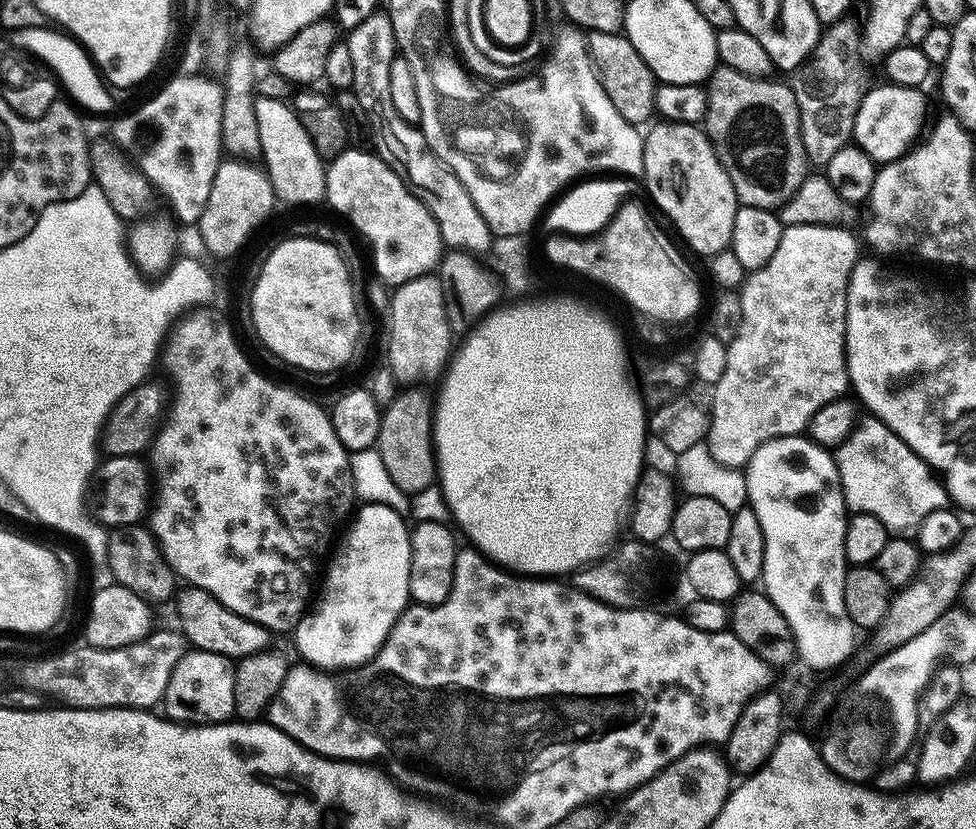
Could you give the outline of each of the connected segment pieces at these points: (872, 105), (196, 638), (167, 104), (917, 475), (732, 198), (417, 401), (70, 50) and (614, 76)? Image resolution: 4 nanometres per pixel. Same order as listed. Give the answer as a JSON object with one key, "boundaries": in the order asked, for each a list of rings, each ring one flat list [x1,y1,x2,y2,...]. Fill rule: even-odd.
{"boundaries":[[[889,82,881,83,877,88,876,85,869,87,864,93,858,106,858,114,854,118,852,131,852,140,856,147,876,161,877,165,888,164,906,155,921,139,925,131,924,119,928,116,928,100,920,88,907,88]],[[181,587,174,597,175,604,176,616,180,619,179,631,193,649,201,648,239,662,244,656,265,651,271,645,268,643,274,640,273,633,267,628,258,626,258,622,250,622,250,618,242,618,242,614,234,614,234,610,226,610,218,598,201,588]],[[204,74,174,76,153,100,146,101,137,112,122,117,113,126,111,135,121,148,128,150,136,132,144,132,147,128,152,131,152,141,138,164,152,188,160,188,172,203,175,219,181,225,199,225,206,198,210,198,210,186,214,186,214,174,222,159,224,90,217,81,215,84,207,80]],[[865,415,865,420,862,418,855,421,854,427,848,436,845,437,838,447,834,450,836,457,836,469,840,475,840,489,844,495,844,503,852,512,865,512,866,514,874,514,874,518,878,518,878,522,882,522,882,526,886,526,889,534,912,534,915,533,919,524,931,511,936,511,939,508,948,508,950,501,948,498,948,491,944,489,944,485,937,473,933,472,928,467,926,461,918,458,918,454,914,454,914,450,910,450,910,446,906,446,906,442,902,442,902,438,898,438,898,434,894,434,894,430,890,430,881,420,876,419,875,416]],[[656,122,648,130,649,132,646,132,644,136,644,175,642,183,648,187,648,196,651,203,654,205,656,201,660,200,656,208,664,204,659,211,662,212,665,208,668,208,668,211,664,213,665,217,669,212,672,212,672,215,666,218,667,223,672,228,680,224,680,227,674,230,675,235,684,244,692,240,687,247,691,248,691,246,696,244,691,251,697,257,705,256,705,258,711,258,716,256,719,254,716,248,723,251,720,244,728,248,724,240,727,240,731,245,732,235,734,234,734,214,738,207,738,201,734,190,734,182,730,182,730,174,726,174,722,162,716,157,714,146,709,142,708,134,703,127,694,124]],[[424,390,401,391,388,408,383,409,375,448,398,490,409,494,424,492,437,479,436,450,432,443,434,404]],[[51,27,43,28,17,28,11,33,12,40,20,48,29,48,31,55,37,61,43,62,50,69,51,75,73,96,71,99,85,113,88,112,108,112,112,108,112,96,109,85,103,75,92,63,91,56,80,47,79,43,71,35,63,31,55,30,51,32]],[[623,31,588,32,587,38,596,73,600,76,600,81,606,90,606,95,610,97,610,102,614,102,618,114,622,114,622,118,626,118,626,122,631,124,647,125,653,119,656,110,658,81,656,75,650,70,650,66,646,66,646,62,642,62,642,54,638,54,638,50,634,50,634,46,628,41]]]}

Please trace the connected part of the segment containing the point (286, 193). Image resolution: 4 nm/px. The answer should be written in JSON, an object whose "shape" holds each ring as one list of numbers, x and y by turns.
{"shape":[[255,97,258,134,262,134,263,167,268,174,268,181,276,191,277,201,288,204,316,204,325,199,326,164,320,159,310,134,302,126,300,117,285,101,274,98]]}

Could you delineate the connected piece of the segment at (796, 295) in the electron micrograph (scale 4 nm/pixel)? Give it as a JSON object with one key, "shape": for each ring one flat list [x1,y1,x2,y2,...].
{"shape":[[834,224,787,226,770,262,756,272,747,273,739,289,742,326,738,326,735,338,727,341,726,370,722,370,722,378,718,378,711,389,706,443,723,464,743,469,758,446,779,436,801,435,810,418,814,418,822,406,841,399,849,391,848,363,844,353,846,298,850,274,861,255,861,245,857,233,855,236,848,231,852,230]]}

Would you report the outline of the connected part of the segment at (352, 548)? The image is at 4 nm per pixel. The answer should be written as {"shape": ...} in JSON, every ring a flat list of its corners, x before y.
{"shape":[[361,503,355,509,344,541,335,545,323,569,322,583,314,603,294,630,301,661,311,664,313,668,347,670,365,664,374,658,374,654,378,654,396,620,410,603,410,528,404,523,405,517,390,510,390,506]]}

